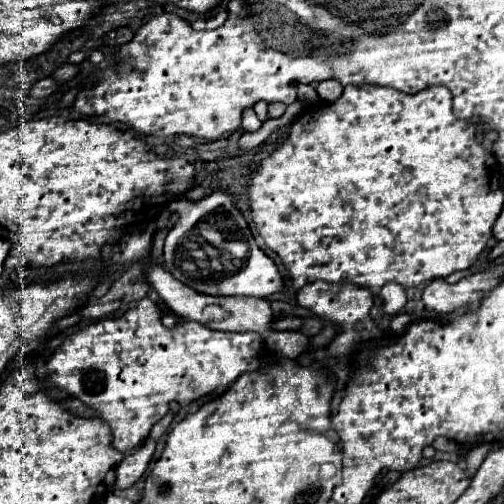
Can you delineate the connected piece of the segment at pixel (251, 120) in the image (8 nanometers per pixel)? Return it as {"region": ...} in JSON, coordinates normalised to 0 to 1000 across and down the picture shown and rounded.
{"region":[[[502,216],[486,220],[486,224],[482,224],[482,256],[486,256],[486,260],[510,260],[514,252],[518,252],[518,240],[510,236],[506,220],[502,220]]]}

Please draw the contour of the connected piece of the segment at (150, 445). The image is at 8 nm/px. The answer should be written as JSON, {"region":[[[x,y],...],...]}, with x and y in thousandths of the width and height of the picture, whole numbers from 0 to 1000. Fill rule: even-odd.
{"region":[[[292,871],[288,887],[280,887],[276,895],[252,903],[240,919],[232,919],[228,927],[228,958],[216,974],[232,974],[232,970],[252,970],[260,966],[292,931],[292,919],[300,915],[300,903],[308,895],[308,875]]]}

